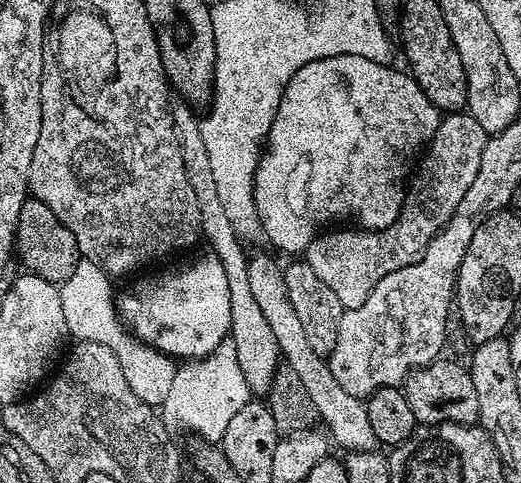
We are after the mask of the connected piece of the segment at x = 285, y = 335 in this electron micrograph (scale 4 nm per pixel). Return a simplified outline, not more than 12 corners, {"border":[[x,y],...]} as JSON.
{"border":[[264,256],[249,259],[252,293],[279,353],[346,451],[373,451],[365,403],[313,352]]}

